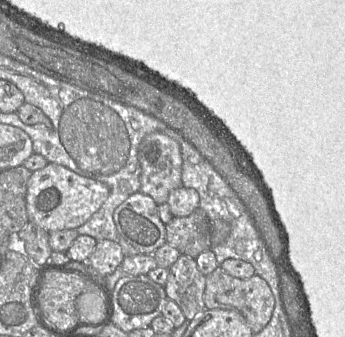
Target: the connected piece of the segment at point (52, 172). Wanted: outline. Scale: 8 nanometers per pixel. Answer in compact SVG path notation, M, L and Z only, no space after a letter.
M48 163L43 169L31 173L27 184L26 210L28 220L48 233L67 229L77 229L102 206L109 196L109 188L94 179L77 174L65 166Z

